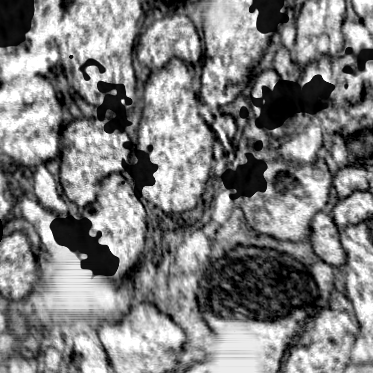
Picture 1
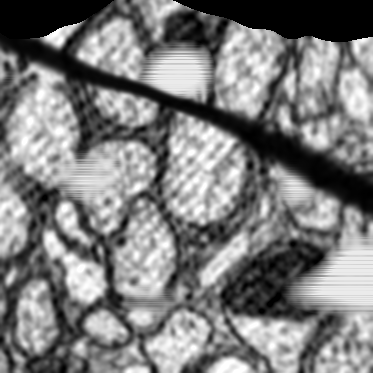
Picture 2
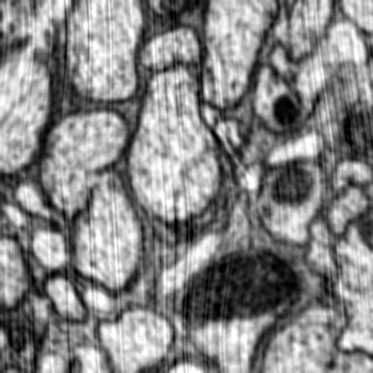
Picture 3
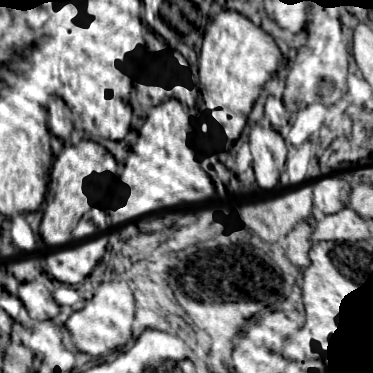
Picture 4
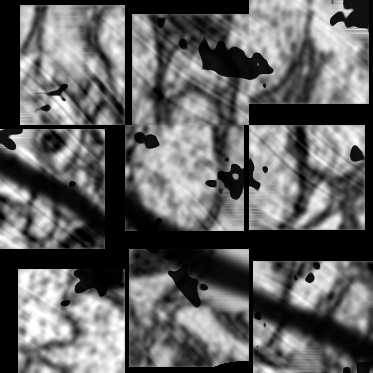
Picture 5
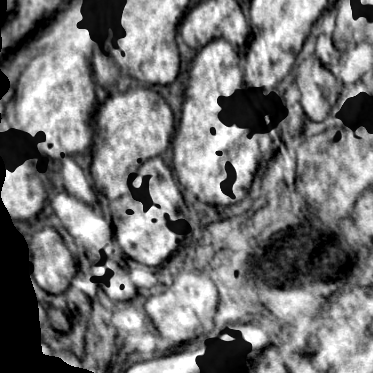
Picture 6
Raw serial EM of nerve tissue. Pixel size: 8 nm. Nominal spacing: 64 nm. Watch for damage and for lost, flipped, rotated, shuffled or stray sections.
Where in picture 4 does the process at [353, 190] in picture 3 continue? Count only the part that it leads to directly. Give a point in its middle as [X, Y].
[348, 227]

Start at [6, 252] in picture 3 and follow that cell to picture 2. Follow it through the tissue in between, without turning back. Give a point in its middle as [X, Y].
[37, 330]

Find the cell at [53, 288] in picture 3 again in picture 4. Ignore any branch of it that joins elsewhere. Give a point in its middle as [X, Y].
[41, 303]

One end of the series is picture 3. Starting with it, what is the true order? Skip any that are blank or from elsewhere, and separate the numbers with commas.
3, 2, 1, 5, 6, 4

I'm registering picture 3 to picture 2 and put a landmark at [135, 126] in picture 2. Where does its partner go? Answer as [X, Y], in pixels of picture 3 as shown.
[111, 98]

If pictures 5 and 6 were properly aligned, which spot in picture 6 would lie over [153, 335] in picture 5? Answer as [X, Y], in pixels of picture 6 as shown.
[284, 360]

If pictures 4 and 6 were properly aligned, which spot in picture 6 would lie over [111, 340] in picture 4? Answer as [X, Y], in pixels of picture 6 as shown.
[193, 329]

